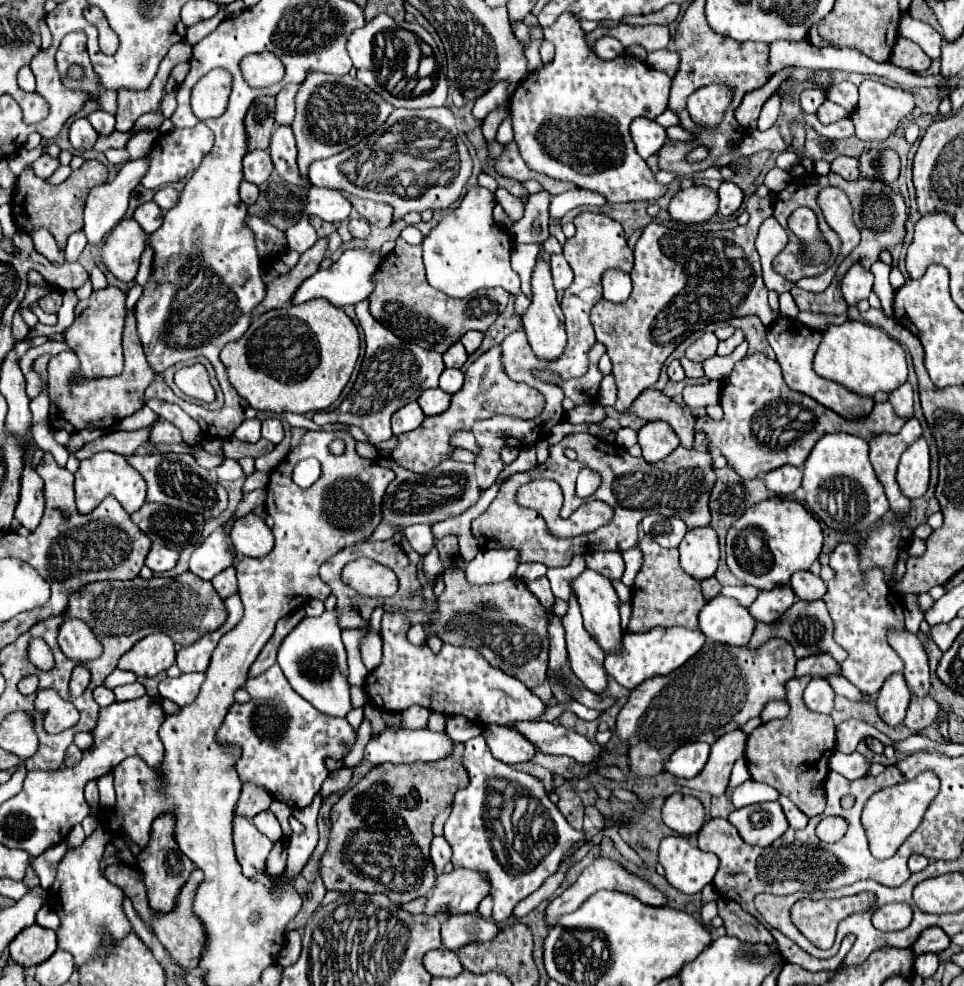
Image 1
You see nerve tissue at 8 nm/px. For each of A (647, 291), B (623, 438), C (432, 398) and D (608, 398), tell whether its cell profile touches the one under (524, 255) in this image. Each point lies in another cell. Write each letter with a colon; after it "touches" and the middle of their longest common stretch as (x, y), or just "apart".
A: apart
B: apart
C: apart
D: apart

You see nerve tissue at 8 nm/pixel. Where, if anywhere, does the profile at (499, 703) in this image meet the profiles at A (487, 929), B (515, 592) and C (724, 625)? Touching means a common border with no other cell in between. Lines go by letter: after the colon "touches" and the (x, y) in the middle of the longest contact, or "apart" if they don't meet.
A: apart
B: touches (490, 662)
C: apart

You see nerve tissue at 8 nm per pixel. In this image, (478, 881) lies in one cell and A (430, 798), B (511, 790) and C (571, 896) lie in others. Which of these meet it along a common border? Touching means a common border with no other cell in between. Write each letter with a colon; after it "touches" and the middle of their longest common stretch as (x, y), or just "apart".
A: touches (433, 887)
B: touches (478, 871)
C: apart

